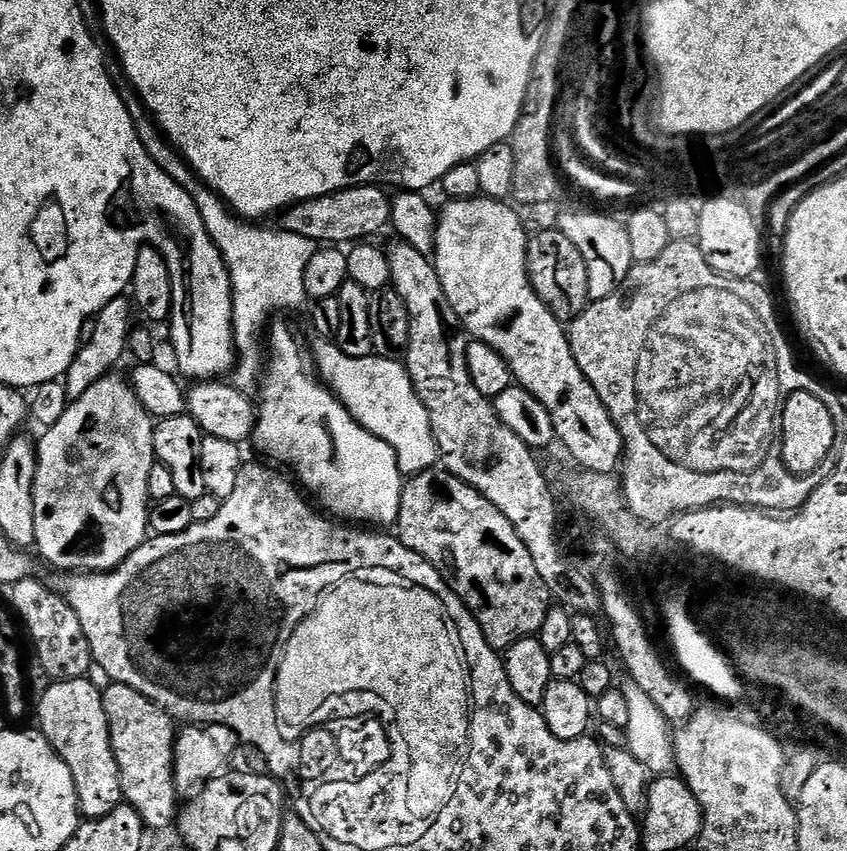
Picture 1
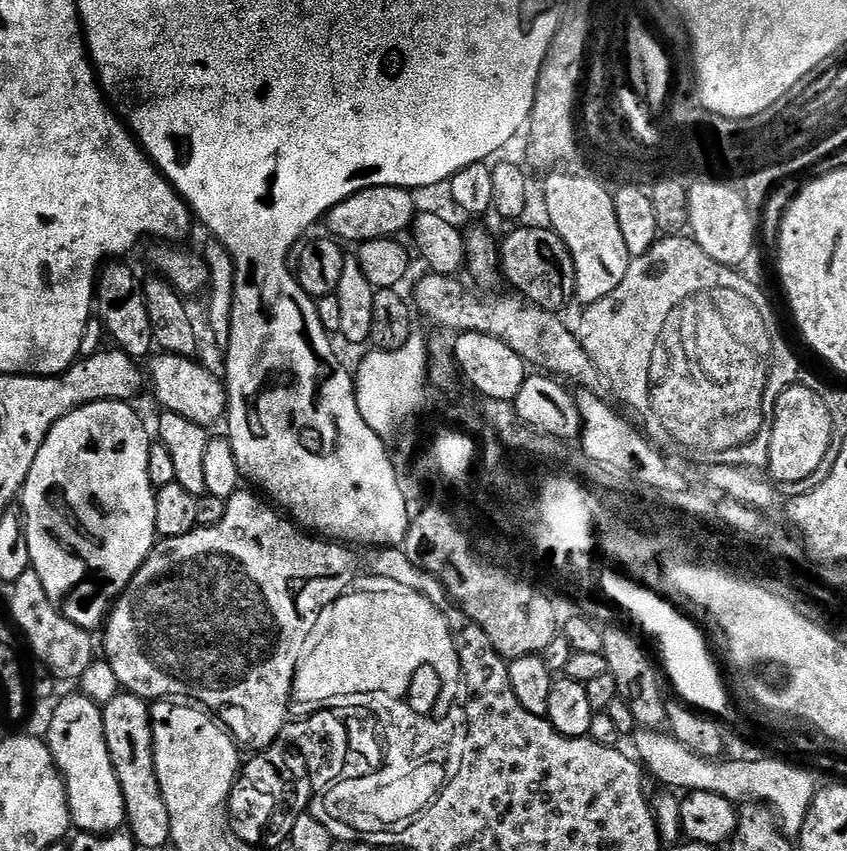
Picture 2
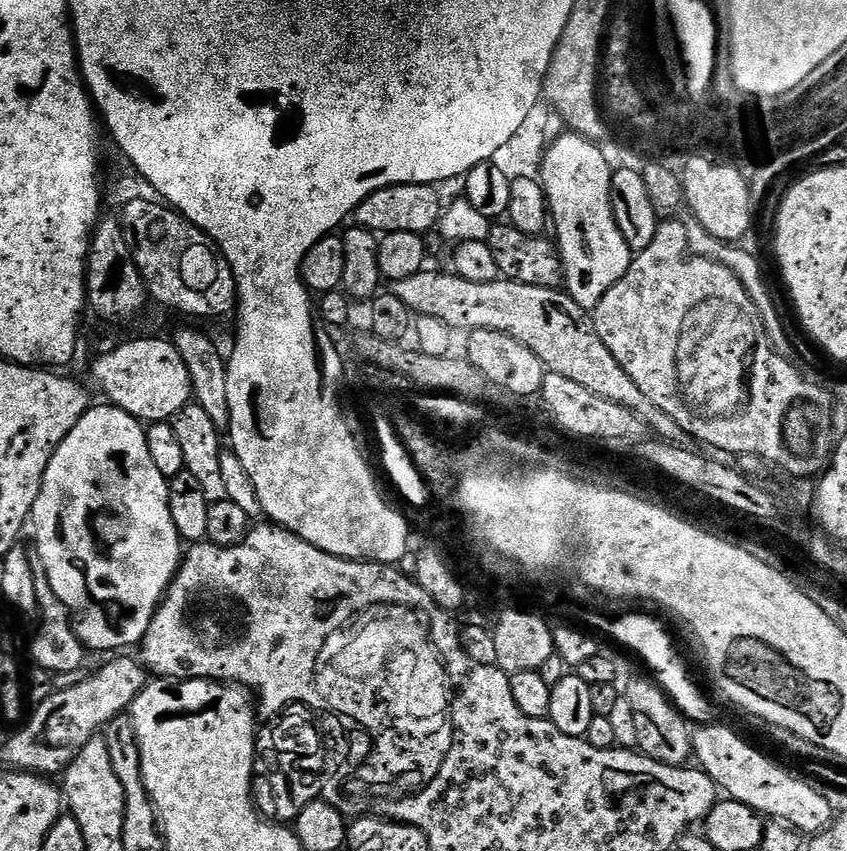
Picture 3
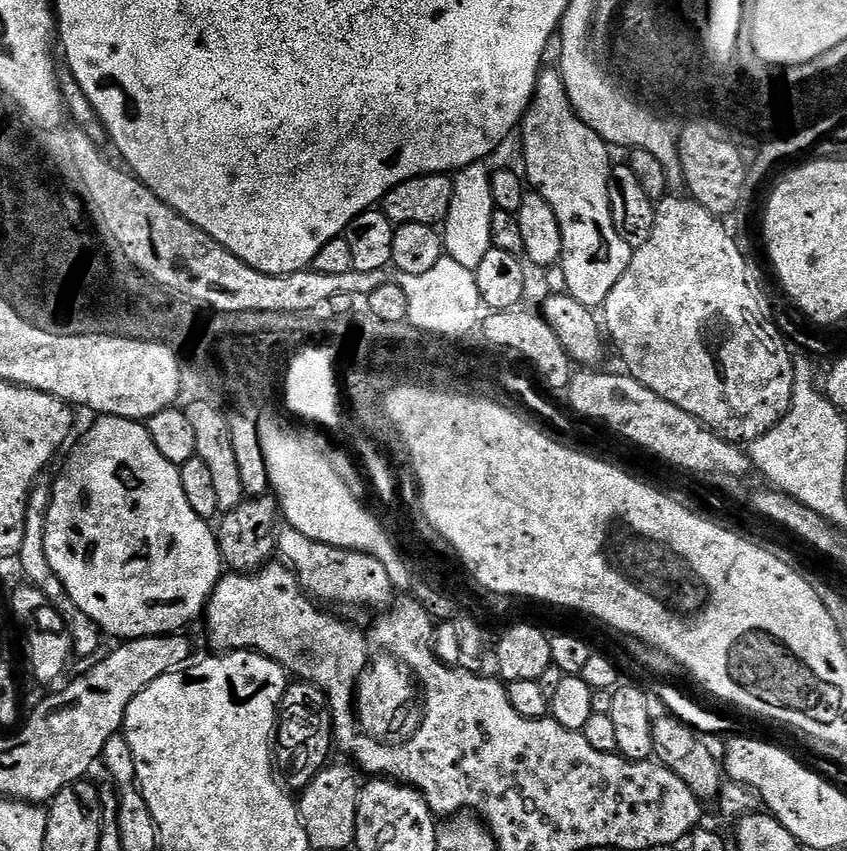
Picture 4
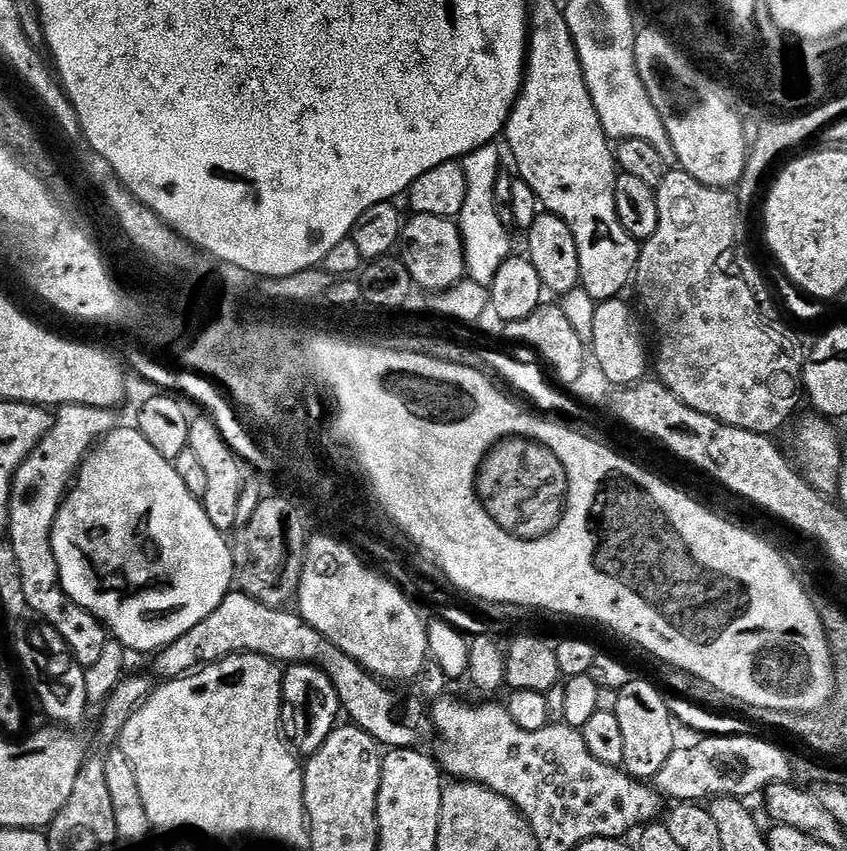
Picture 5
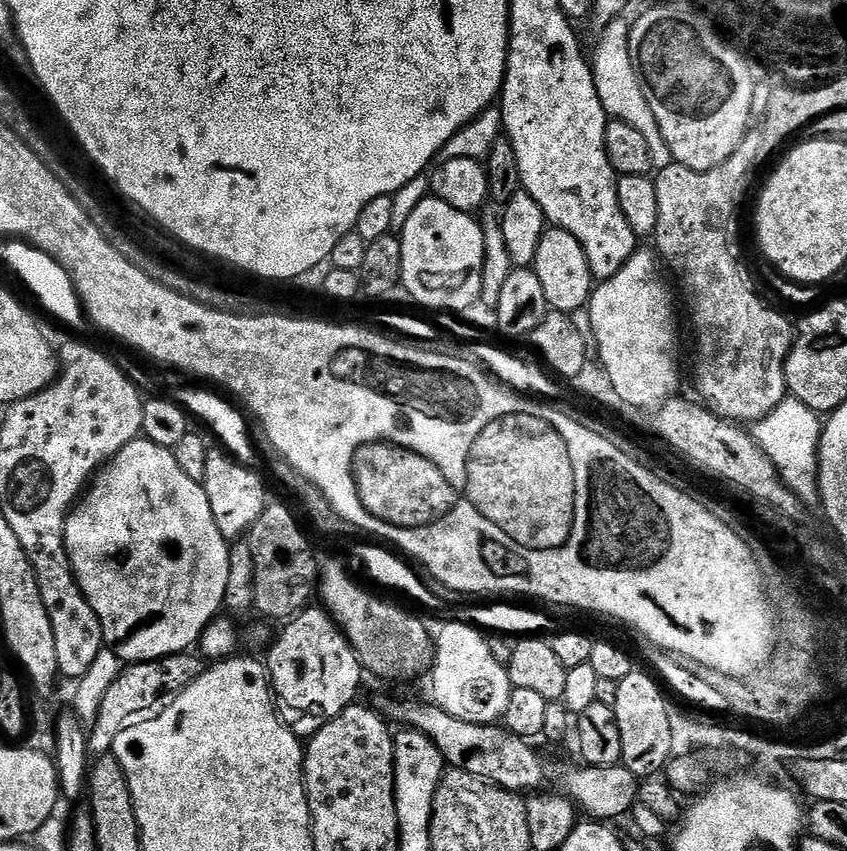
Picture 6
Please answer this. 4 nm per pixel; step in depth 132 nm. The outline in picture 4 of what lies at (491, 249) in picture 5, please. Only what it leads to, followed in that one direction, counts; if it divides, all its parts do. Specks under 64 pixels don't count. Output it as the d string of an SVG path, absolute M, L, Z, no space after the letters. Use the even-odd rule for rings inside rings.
M487 163L471 164L455 173L452 185L454 198L450 198L450 210L442 225L444 250L447 256L461 266L475 270L482 266L482 258L492 249L490 222L494 222L497 206L492 193L492 172Z

